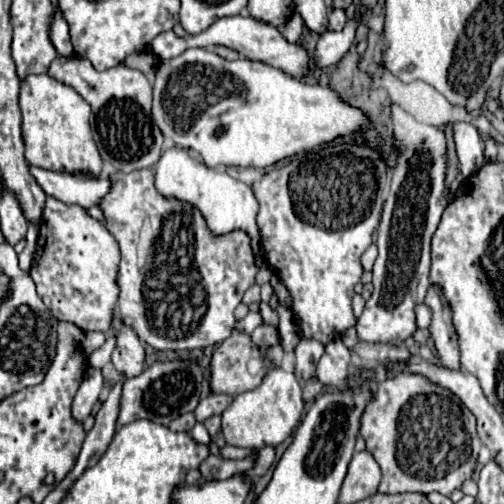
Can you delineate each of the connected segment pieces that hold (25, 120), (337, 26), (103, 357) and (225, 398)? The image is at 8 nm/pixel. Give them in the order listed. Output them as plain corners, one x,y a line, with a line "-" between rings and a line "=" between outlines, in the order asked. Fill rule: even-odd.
30,74
22,80
20,86
20,110
26,162
30,166
100,174
102,162
96,142
92,140
92,130
88,122
90,108
88,102
74,88
60,84
48,74
=
332,10
328,20
330,20
330,30
336,30
336,32
340,32
346,26
346,22
348,22
344,10
=
108,338
98,350
94,350
94,352
90,354
90,366
94,366
94,368
102,368
102,366
108,362
112,350
114,350
114,340
=
210,394
204,400
200,400
198,408
194,410
194,416
196,416
198,422
204,422
204,420
208,420
214,414
222,414
230,406
232,400
234,398
228,396
228,394

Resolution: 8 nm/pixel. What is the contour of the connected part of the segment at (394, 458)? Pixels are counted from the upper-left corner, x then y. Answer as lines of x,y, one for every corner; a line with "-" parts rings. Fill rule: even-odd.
396,374
394,378
388,378
374,386
372,400
362,414
360,434
366,440
366,450
382,468
382,482
378,490
384,494
440,492
444,496
450,496
454,490
462,488
468,478
474,476
480,450
474,414
450,390
430,384
416,374

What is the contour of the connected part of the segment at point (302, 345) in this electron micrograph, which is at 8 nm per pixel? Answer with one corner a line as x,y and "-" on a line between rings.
300,338
294,352
296,352
296,376
300,380
312,378
318,360
324,354
324,344
312,338

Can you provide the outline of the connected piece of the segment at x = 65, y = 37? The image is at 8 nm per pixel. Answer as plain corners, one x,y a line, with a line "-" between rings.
54,8
52,24
50,24
50,40
60,56
72,56
72,42
68,30
70,28
68,22
64,20
64,14
60,12
60,8

